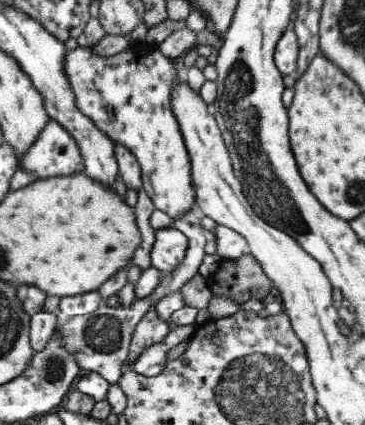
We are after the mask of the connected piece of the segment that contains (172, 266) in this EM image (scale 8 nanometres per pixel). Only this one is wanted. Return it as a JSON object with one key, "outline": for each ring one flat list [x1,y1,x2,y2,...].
{"outline":[[174,225,156,230,156,241,151,251,152,266,165,274,177,270,185,261,189,237]]}

